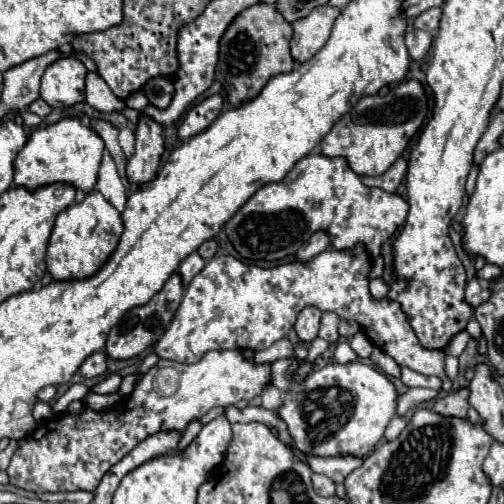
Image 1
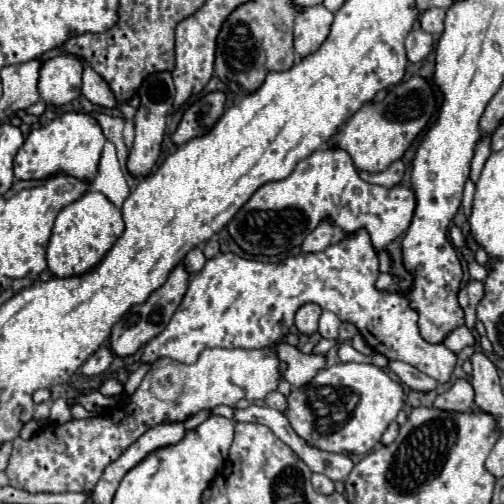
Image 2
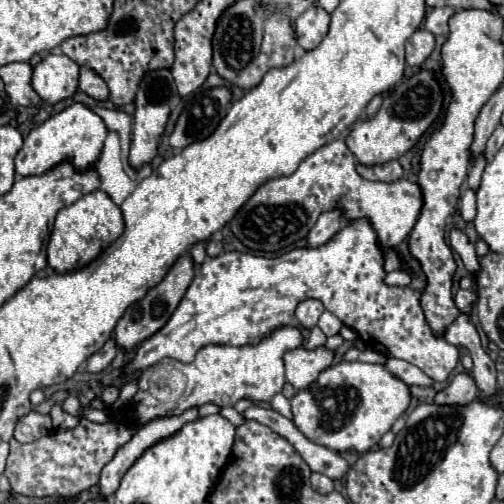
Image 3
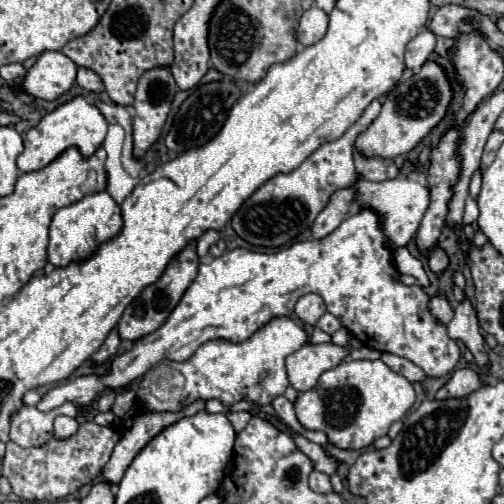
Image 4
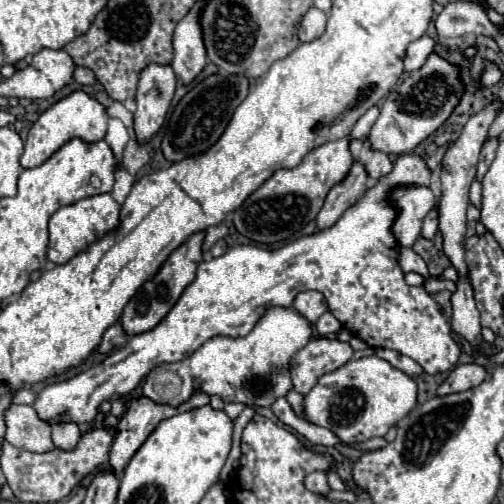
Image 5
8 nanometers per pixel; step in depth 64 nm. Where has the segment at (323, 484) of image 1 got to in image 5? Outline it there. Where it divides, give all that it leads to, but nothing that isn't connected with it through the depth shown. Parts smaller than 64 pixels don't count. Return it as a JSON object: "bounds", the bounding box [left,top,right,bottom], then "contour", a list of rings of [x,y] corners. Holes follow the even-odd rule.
{"bounds":[304,472,330,494],"contour":[[[312,472],[312,474],[308,474],[308,476],[304,478],[304,486],[306,486],[310,492],[316,492],[316,494],[326,494],[326,492],[330,490],[324,472]]]}

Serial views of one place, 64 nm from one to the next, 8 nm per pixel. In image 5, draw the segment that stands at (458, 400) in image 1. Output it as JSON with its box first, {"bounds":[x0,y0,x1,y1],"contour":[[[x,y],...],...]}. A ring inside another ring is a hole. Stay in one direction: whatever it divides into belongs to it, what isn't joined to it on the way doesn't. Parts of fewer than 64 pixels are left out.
{"bounds":[438,364,486,396],"contour":[[[458,364],[448,378],[440,384],[438,396],[452,394],[452,392],[464,392],[468,388],[474,388],[476,384],[486,380],[486,368],[480,364]]]}

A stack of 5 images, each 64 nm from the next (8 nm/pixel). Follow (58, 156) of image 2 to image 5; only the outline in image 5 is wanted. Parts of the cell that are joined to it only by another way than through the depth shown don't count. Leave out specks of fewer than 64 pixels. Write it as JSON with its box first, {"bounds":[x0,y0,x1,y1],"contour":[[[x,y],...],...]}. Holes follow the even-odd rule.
{"bounds":[20,90,108,168],"contour":[[[74,90],[72,94],[68,94],[66,98],[58,100],[56,104],[52,104],[46,112],[40,114],[40,118],[34,122],[34,126],[28,132],[26,138],[26,146],[24,146],[24,154],[20,158],[22,168],[34,168],[40,166],[44,160],[48,160],[62,144],[66,144],[70,138],[78,136],[84,138],[86,142],[96,142],[102,140],[106,136],[106,128],[108,128],[108,114],[106,108],[92,96],[88,96],[84,90]]]}

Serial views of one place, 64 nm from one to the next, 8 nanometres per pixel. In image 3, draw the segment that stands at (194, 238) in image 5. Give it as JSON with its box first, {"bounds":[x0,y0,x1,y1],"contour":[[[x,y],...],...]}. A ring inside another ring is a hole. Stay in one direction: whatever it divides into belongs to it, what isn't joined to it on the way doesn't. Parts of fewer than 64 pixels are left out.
{"bounds":[114,254,196,350],"contour":[[[184,254],[180,256],[174,266],[168,270],[168,274],[164,276],[164,280],[160,284],[156,284],[154,288],[150,288],[146,292],[146,296],[142,300],[138,300],[136,304],[132,304],[124,316],[118,320],[116,324],[116,330],[114,330],[114,340],[118,346],[130,350],[134,346],[138,346],[142,340],[146,340],[148,336],[156,334],[166,322],[168,322],[168,316],[172,316],[172,312],[176,310],[176,306],[180,304],[184,292],[188,290],[192,278],[194,278],[194,272],[196,272],[196,264],[192,260],[190,254]]]}

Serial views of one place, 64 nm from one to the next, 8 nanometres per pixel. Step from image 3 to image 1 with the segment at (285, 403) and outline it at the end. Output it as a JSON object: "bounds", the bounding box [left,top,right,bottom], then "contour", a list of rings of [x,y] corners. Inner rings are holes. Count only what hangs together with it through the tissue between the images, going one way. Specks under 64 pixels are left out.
{"bounds":[262,386,282,410],"contour":[[[268,386],[262,394],[262,406],[270,408],[270,410],[278,410],[282,404],[282,394],[276,386]]]}

